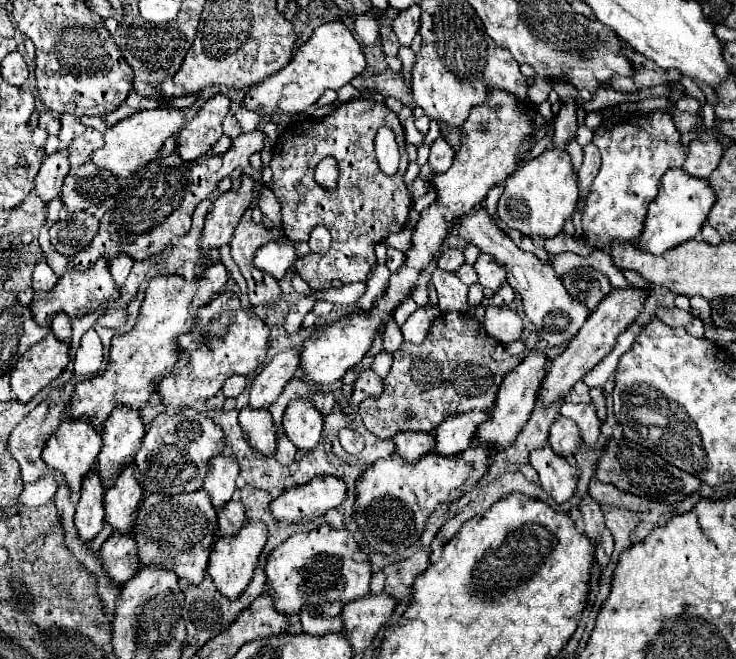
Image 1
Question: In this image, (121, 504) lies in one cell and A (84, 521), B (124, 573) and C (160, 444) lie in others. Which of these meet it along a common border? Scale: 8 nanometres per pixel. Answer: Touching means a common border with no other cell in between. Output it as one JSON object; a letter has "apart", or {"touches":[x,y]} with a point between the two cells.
{"A":{"touches":[103,506]},"B":{"touches":[123,533]},"C":{"touches":[139,480]}}

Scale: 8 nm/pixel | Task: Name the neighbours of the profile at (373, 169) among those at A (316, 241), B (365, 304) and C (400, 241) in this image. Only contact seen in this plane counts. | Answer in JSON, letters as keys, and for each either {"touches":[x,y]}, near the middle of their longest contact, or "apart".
{"A":{"touches":[330,236]},"B":{"touches":[369,272]},"C":{"touches":[395,232]}}

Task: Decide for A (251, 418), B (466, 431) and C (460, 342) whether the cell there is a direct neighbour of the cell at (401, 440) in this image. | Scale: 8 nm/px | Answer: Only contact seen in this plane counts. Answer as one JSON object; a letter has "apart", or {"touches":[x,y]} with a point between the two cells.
{"A":"apart","B":{"touches":[433,441]},"C":{"touches":[410,431]}}

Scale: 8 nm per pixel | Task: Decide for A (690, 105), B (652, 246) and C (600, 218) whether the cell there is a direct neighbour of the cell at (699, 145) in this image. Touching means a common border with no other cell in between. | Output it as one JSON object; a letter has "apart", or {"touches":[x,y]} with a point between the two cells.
{"A":"apart","B":{"touches":[692,175]},"C":{"touches":[685,156]}}

